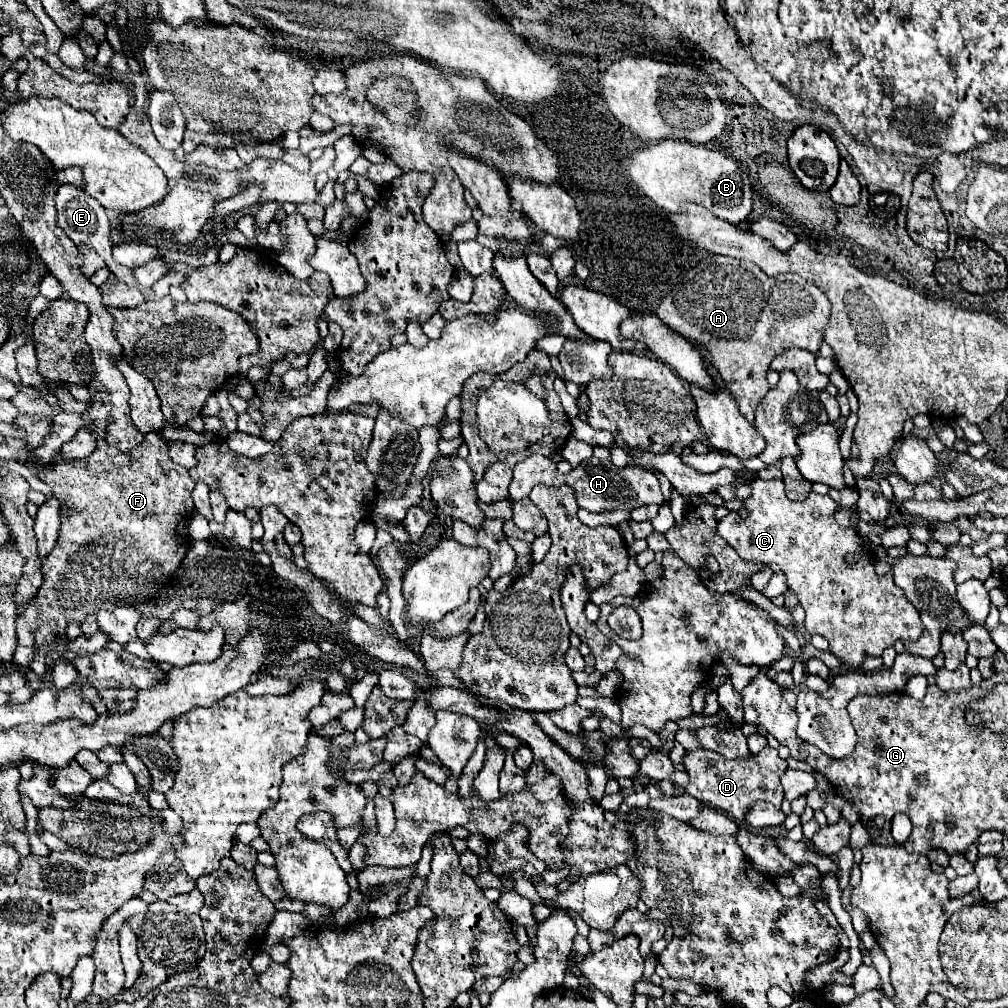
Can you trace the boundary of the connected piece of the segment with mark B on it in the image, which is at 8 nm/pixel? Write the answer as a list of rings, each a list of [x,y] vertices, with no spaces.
[[[662,140],[642,150],[630,152],[626,160],[626,176],[648,196],[652,202],[668,212],[684,212],[686,202],[708,208],[720,220],[740,224],[752,212],[754,190],[748,174],[742,172],[740,164],[722,154],[722,150],[710,150],[704,146],[690,144],[688,140]]]

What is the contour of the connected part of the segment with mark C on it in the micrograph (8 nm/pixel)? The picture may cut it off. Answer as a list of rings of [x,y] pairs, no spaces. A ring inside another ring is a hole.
[[[752,478],[752,496],[744,500],[744,506],[748,510],[746,518],[740,518],[736,512],[730,512],[726,518],[718,522],[718,536],[722,536],[742,560],[748,562],[776,562],[782,572],[788,576],[788,588],[798,594],[798,600],[802,608],[806,610],[804,630],[814,636],[820,634],[830,642],[832,654],[836,654],[846,668],[860,668],[866,654],[870,656],[882,656],[882,650],[888,646],[894,646],[896,640],[918,640],[922,636],[922,620],[918,610],[908,602],[904,596],[904,590],[894,586],[892,574],[876,576],[874,574],[874,558],[862,556],[858,552],[858,532],[854,530],[854,524],[858,522],[858,516],[852,514],[852,526],[848,530],[840,528],[834,520],[834,514],[840,510],[840,506],[830,496],[820,496],[818,492],[810,492],[810,496],[804,502],[792,502],[788,500],[784,492],[782,480],[760,480]],[[856,554],[858,560],[848,566],[846,556]]]

